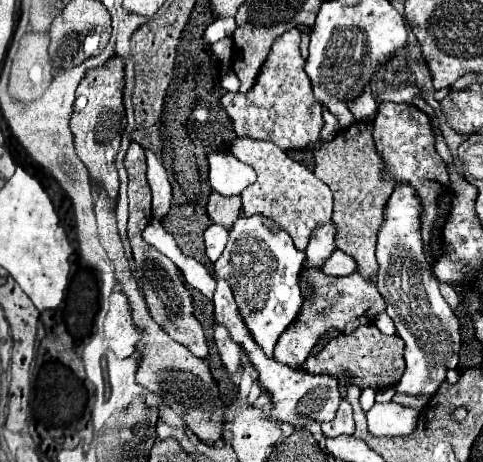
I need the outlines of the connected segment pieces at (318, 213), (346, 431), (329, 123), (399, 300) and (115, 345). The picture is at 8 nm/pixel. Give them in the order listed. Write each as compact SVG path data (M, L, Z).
M237 137L231 145L231 153L241 163L251 165L257 173L257 181L241 193L243 213L245 215L261 213L265 217L271 217L283 231L287 231L296 248L304 251L311 233L319 225L323 225L323 221L331 219L331 205L333 205L331 189L321 179L317 179L309 169L305 169L301 163L287 157L287 153L281 151L271 141Z
M343 399L337 411L337 417L329 423L321 423L321 429L327 437L339 437L339 435L353 435L355 423L353 423L353 409L351 405Z
M323 109L323 119L325 119L325 125L321 129L321 141L331 141L331 137L335 137L335 133L339 131L339 123L327 109Z
M397 185L387 201L385 221L377 239L379 293L385 297L387 315L397 327L397 335L405 341L405 373L395 385L397 393L433 395L443 383L449 369L459 361L459 321L447 301L439 293L439 281L429 271L423 255L419 233L419 197L409 185Z
M113 291L109 297L109 313L105 317L105 345L115 353L115 357L131 357L139 341L139 331L131 321L131 311L127 297L119 291Z

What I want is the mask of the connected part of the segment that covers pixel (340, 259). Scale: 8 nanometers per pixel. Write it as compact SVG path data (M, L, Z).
M333 251L333 255L325 261L321 271L333 277L341 277L341 275L351 275L355 271L355 265L357 263L351 257L347 257L343 251Z

